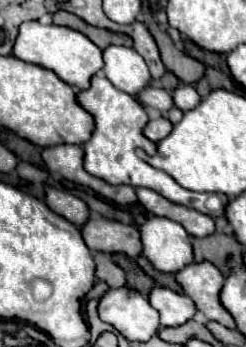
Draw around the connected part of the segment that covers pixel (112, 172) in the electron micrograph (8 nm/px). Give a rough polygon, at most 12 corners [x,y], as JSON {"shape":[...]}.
{"shape":[[100,71],[78,103],[96,127],[84,143],[84,169],[112,185],[148,187],[210,217],[208,193],[180,187],[136,149],[148,113]]}

